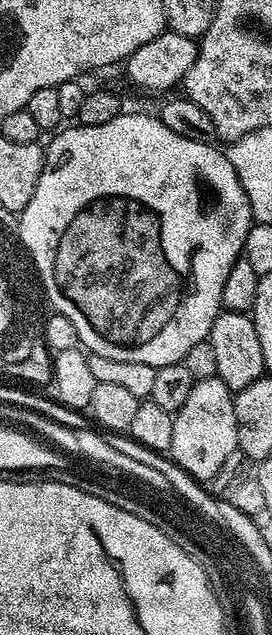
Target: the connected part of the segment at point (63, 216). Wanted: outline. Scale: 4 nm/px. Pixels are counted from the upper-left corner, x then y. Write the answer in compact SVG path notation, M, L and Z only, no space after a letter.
M123 112L116 116L116 120L108 120L108 124L70 124L59 129L51 138L54 139L50 146L45 147L46 163L40 172L36 192L32 192L32 200L28 200L22 209L17 225L18 236L22 238L37 270L45 301L54 305L51 306L53 313L68 316L68 320L76 327L79 343L91 354L108 356L108 360L152 364L155 368L181 362L194 345L209 339L212 324L223 313L224 280L228 280L232 264L243 257L244 240L250 231L252 219L248 196L240 184L240 176L236 176L236 168L232 168L221 149L217 150L217 145L188 140L188 136L172 132L172 128L168 128L161 117L154 115L153 118L150 114Z

